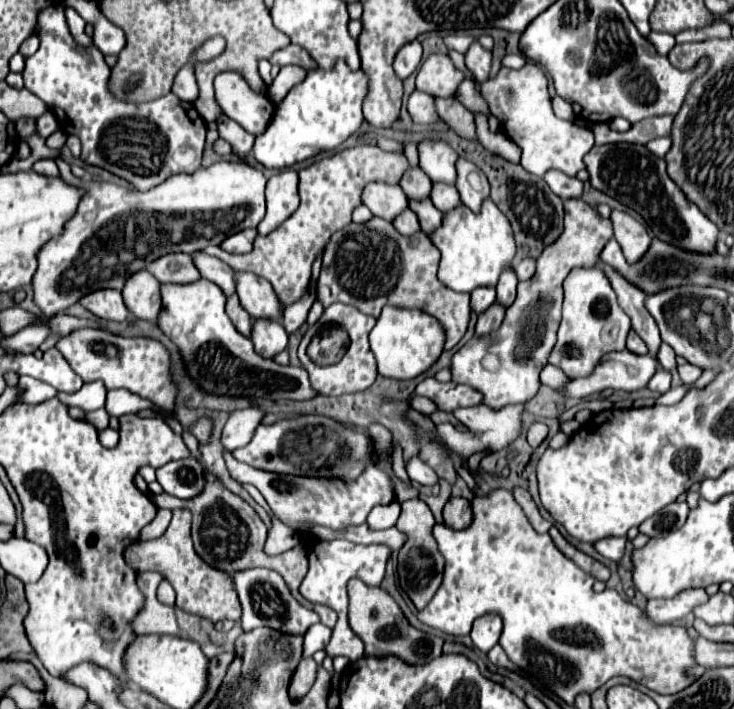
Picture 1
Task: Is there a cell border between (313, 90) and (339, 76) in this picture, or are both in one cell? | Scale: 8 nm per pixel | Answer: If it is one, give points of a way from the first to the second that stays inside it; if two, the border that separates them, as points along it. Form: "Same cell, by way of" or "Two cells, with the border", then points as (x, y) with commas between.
Same cell, by way of (326, 85)

